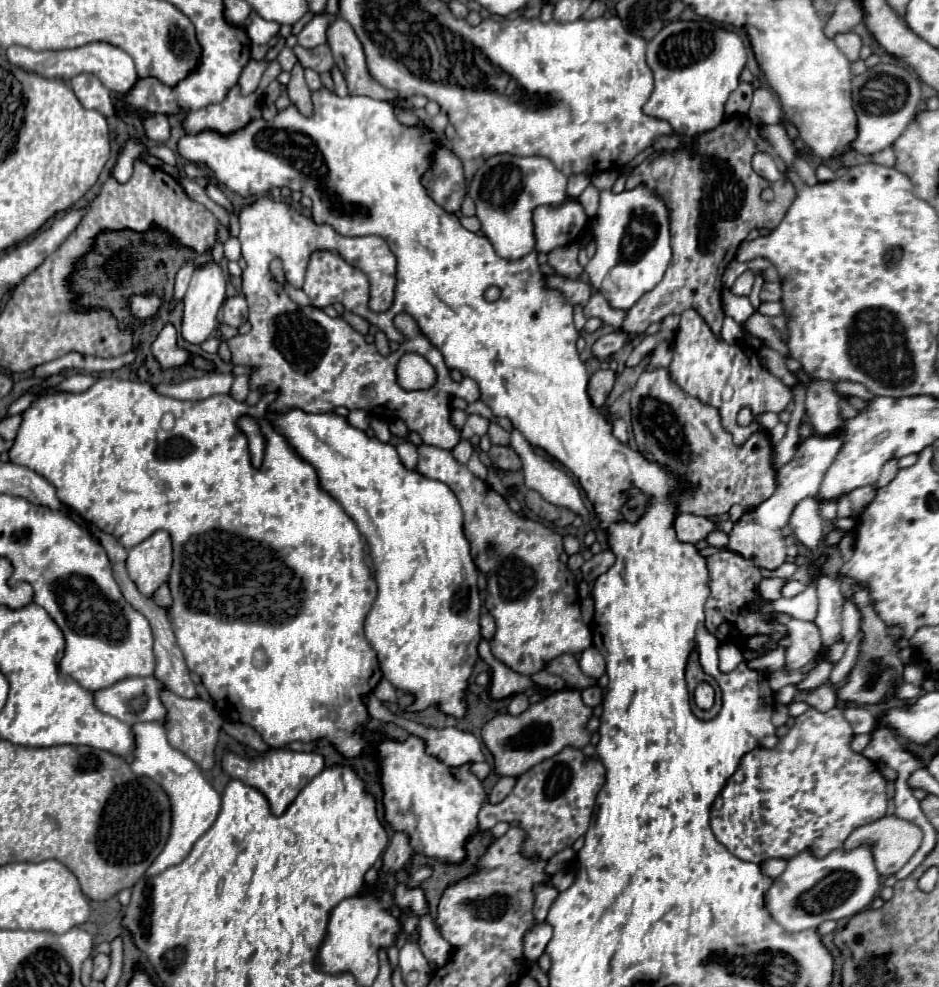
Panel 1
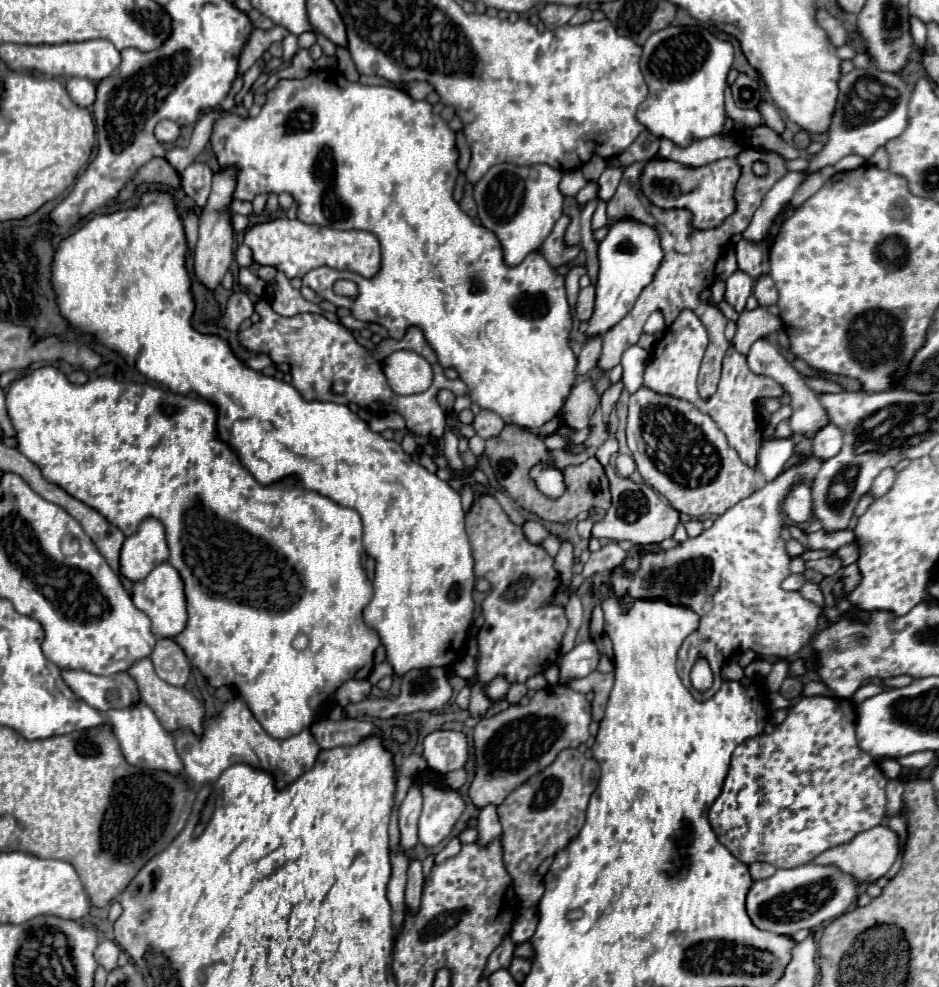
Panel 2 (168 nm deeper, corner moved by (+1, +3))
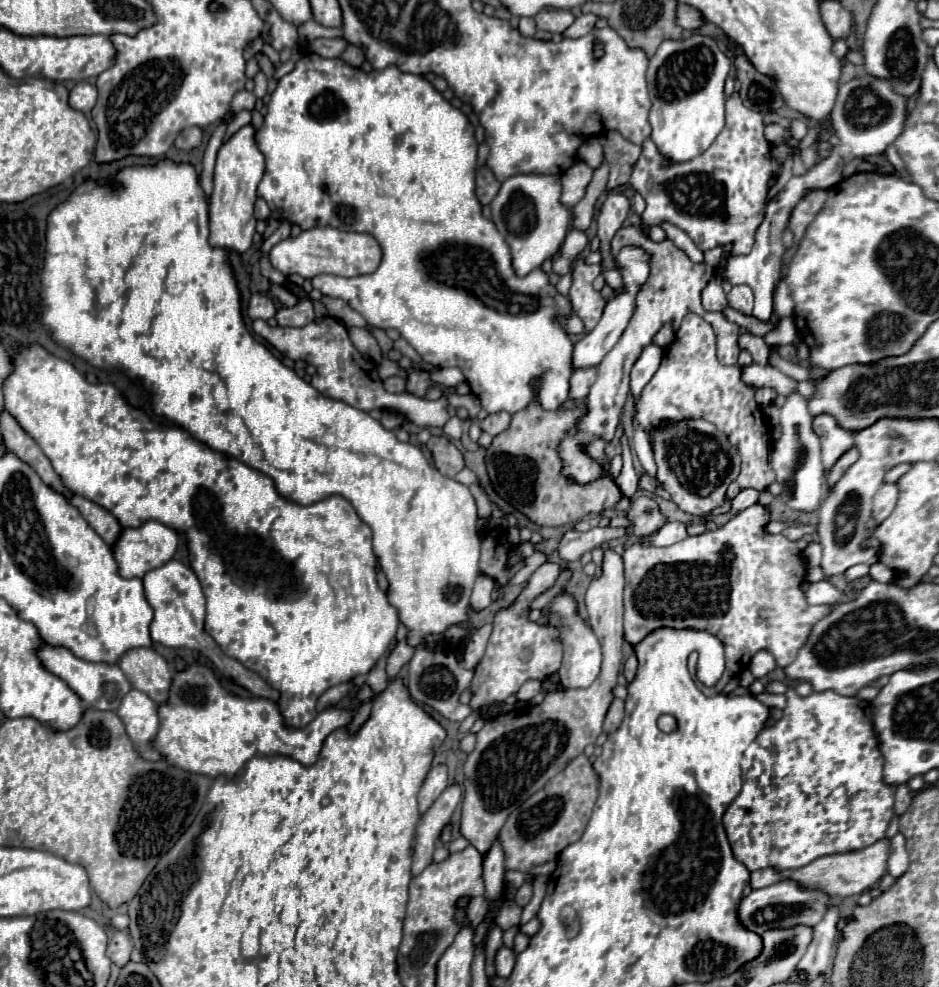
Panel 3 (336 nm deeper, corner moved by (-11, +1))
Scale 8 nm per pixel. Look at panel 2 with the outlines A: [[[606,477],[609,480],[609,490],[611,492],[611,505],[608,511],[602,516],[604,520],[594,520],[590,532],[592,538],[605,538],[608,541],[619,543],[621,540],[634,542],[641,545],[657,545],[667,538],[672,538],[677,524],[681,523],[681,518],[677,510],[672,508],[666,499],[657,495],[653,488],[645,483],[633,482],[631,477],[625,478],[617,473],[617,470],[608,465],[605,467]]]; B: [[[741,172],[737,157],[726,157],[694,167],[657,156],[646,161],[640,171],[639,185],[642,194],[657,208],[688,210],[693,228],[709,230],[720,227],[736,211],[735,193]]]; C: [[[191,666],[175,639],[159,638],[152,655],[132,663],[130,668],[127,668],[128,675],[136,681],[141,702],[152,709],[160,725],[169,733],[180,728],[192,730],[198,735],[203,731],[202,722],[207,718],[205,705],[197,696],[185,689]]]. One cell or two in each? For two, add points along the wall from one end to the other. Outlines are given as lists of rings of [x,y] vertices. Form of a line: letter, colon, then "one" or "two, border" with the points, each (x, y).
A: one
B: one
C: two, border (149, 657), (153, 669), (158, 676), (173, 685), (184, 687)

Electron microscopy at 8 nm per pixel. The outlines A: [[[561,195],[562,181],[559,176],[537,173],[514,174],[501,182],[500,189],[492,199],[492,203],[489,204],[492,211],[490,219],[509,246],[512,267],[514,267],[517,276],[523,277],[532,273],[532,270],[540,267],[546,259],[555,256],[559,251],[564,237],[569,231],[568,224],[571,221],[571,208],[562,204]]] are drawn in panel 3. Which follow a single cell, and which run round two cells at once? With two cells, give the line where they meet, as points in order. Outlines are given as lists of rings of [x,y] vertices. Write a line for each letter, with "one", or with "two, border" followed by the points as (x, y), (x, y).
A: one

